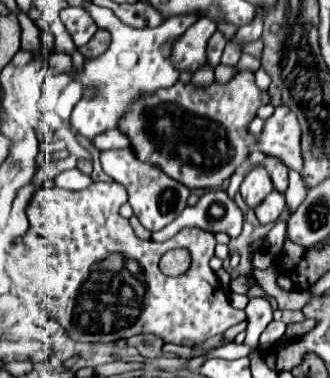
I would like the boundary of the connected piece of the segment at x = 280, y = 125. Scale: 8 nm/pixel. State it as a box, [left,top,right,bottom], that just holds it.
[258,105,302,171]

